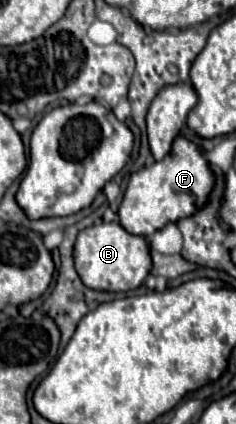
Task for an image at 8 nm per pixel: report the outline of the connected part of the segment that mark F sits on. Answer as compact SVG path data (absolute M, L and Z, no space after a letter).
M177 137L171 153L165 159L131 175L117 215L125 231L131 235L149 237L163 225L175 223L183 219L183 215L191 215L191 211L195 211L195 207L207 199L207 191L211 191L211 187L213 173L201 149L197 149L191 141Z

